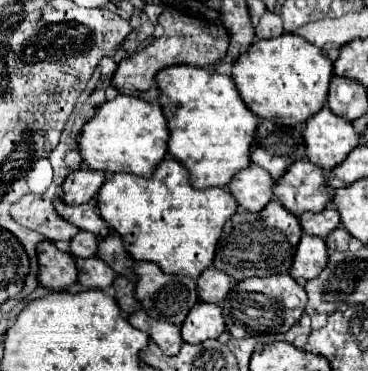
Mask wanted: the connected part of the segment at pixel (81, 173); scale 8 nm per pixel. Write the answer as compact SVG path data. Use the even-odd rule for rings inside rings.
M88 167L72 171L62 183L64 201L70 205L88 203L98 193L98 189L104 185L104 181L106 181L106 173L102 171L92 171Z

